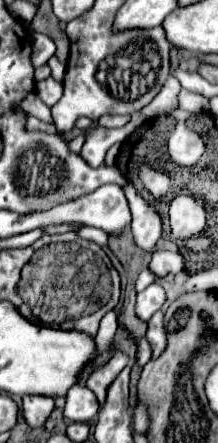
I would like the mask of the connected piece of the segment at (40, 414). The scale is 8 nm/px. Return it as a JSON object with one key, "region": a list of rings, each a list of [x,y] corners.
{"region":[[[41,394],[23,396],[23,416],[29,426],[43,426],[47,416],[53,412],[53,398]]]}

